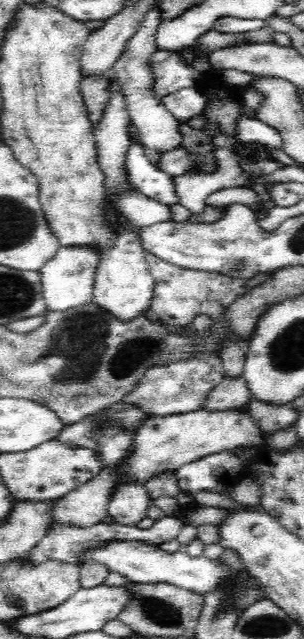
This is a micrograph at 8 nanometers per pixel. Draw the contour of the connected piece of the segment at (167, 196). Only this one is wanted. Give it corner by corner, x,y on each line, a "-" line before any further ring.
134,143
128,153
129,170
134,184
149,195
168,206
182,205
182,196
178,194
176,178
162,169
156,169
144,157
142,145

